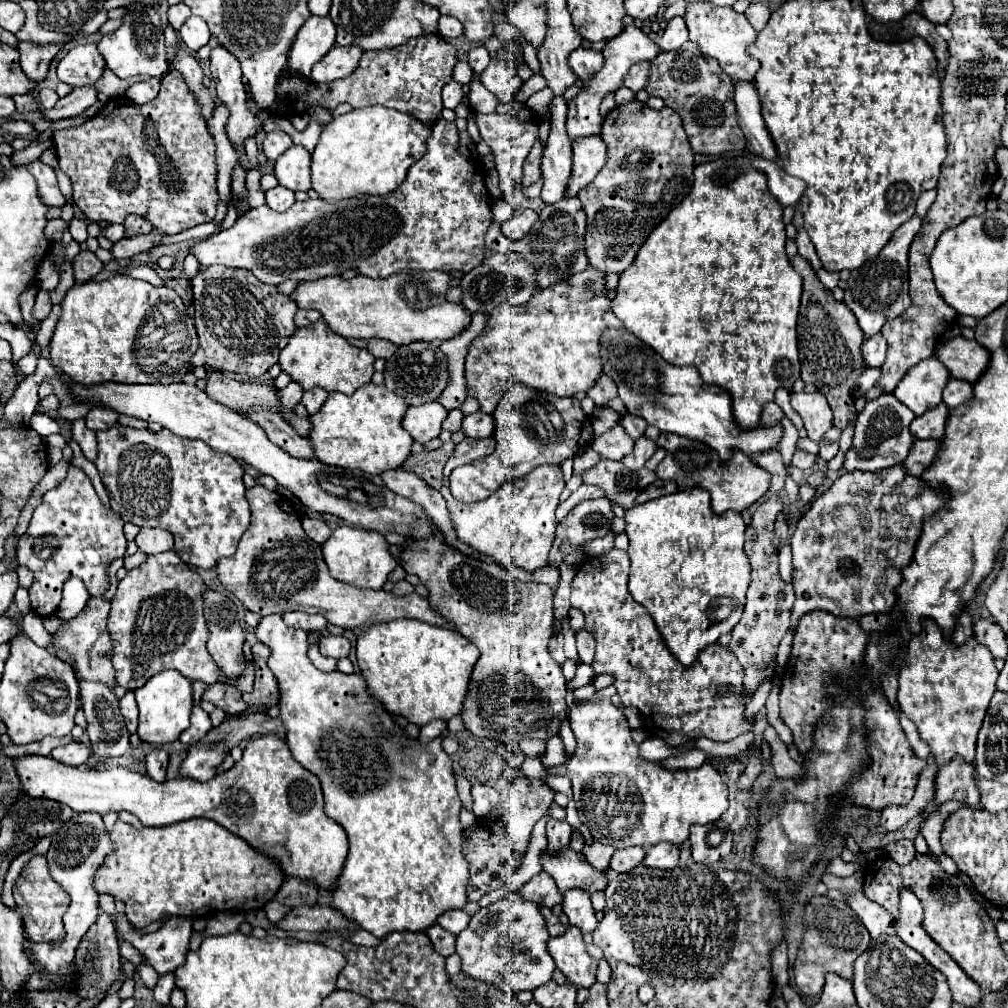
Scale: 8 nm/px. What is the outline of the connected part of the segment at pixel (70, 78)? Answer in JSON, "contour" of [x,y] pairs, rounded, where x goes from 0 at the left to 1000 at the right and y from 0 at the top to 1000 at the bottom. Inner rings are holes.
{"contour":[[[78,43],[72,46],[63,60],[57,63],[57,75],[68,85],[92,83],[100,77],[104,69],[104,60],[98,54],[95,44]]]}

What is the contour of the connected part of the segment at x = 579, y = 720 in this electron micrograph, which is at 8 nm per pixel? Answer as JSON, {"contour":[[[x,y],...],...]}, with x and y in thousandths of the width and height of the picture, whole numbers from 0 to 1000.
{"contour":[[[570,694],[564,706],[566,724],[572,734],[570,748],[563,754],[563,770],[568,778],[568,794],[576,815],[586,823],[588,831],[596,837],[606,837],[610,841],[624,839],[646,839],[654,835],[678,837],[684,831],[686,817],[701,817],[711,813],[723,800],[721,778],[715,766],[703,754],[689,764],[662,764],[656,756],[642,756],[634,750],[634,738],[626,730],[626,722],[618,704],[608,700],[606,694],[586,696]]]}

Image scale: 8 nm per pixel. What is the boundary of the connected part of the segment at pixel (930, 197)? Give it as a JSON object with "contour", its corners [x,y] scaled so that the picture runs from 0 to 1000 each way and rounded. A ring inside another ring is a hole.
{"contour":[[[929,187],[922,189],[918,189],[916,190],[916,192],[914,192],[914,194],[911,196],[909,200],[909,212],[912,215],[914,216],[918,215],[918,212],[920,212],[922,206],[928,199],[929,194],[930,194]]]}

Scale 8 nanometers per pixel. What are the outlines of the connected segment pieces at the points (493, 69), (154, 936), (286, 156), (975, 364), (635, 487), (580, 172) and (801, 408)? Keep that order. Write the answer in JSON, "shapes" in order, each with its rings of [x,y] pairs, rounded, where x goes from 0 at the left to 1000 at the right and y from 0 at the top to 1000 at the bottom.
{"shapes":[[[[501,42],[499,48],[493,52],[493,56],[487,58],[485,65],[475,75],[477,83],[485,91],[489,91],[497,99],[497,103],[505,103],[509,99],[513,87],[519,83],[519,79],[513,73],[513,67],[505,63],[507,54],[519,56],[515,42]]],[[[116,905],[114,919],[118,929],[130,935],[158,966],[172,964],[178,956],[184,954],[188,944],[188,931],[191,927],[189,911],[168,911],[158,923],[138,929],[124,913],[124,907]]],[[[289,145],[273,161],[273,175],[279,185],[295,190],[309,187],[309,153],[303,145]]],[[[955,333],[943,335],[938,343],[930,343],[928,353],[939,363],[945,375],[955,375],[963,381],[973,375],[983,359],[983,349],[979,345]]],[[[594,456],[586,466],[580,466],[576,472],[580,480],[596,482],[602,488],[604,496],[614,498],[622,506],[628,502],[632,488],[652,476],[652,470],[644,464],[636,464],[630,470],[610,456]]],[[[578,135],[568,141],[568,171],[563,194],[572,194],[572,190],[582,185],[592,171],[602,161],[602,143],[596,135]]],[[[814,389],[787,391],[785,403],[797,415],[799,427],[807,438],[814,438],[816,431],[826,423],[826,409],[820,395]]]]}

